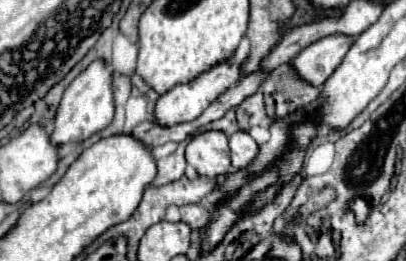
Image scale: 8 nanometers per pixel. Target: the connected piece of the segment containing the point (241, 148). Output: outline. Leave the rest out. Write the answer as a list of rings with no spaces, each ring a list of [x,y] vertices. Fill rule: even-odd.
[[[247,131],[233,133],[229,137],[229,147],[231,147],[231,163],[233,163],[233,167],[239,167],[239,169],[249,167],[259,153],[257,143],[253,141],[253,137]]]

